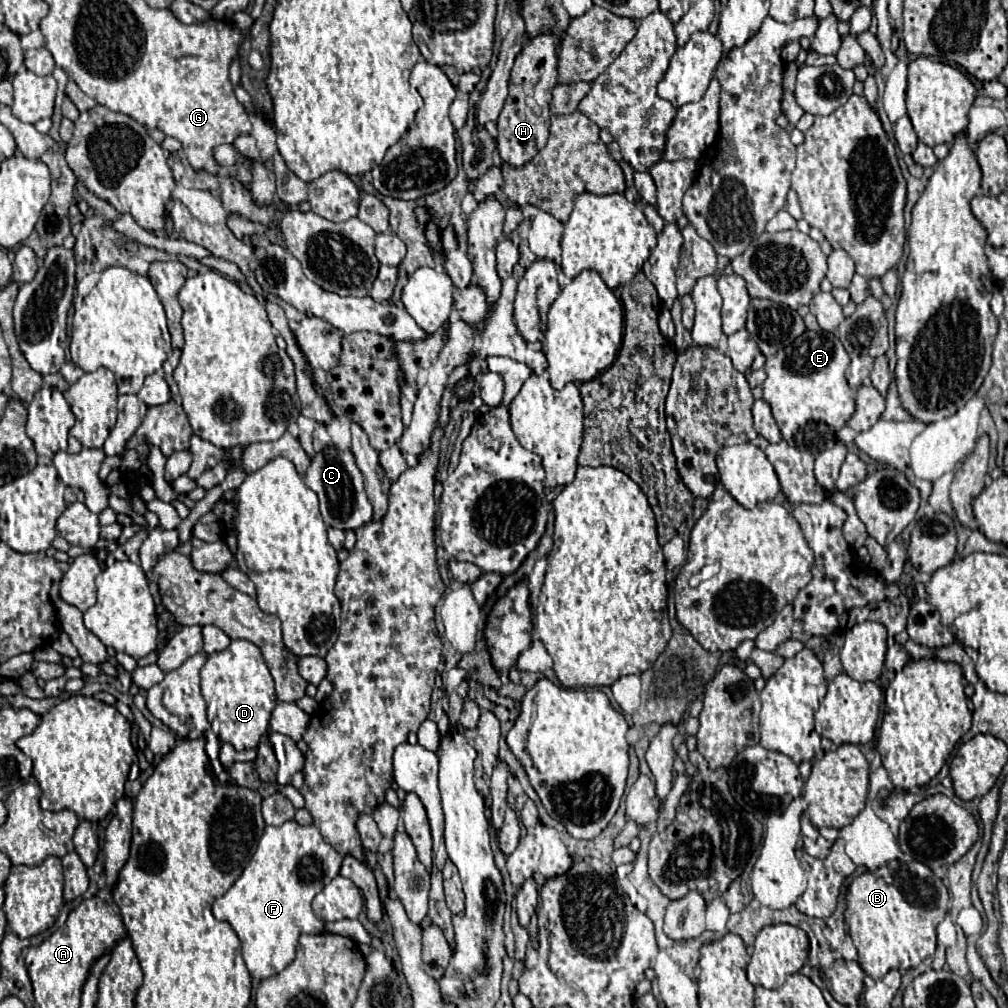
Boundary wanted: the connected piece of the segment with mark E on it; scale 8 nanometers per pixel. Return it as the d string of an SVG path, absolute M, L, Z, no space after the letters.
M805 331L775 357L767 357L763 399L771 405L781 435L791 447L817 455L835 445L837 433L855 413L855 393L845 379L847 367L849 355L841 341L825 331Z

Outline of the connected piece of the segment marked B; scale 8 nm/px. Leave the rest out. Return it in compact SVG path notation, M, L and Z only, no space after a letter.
M891 861L875 871L865 871L849 883L845 899L845 923L857 947L859 965L875 981L883 979L891 969L903 973L933 955L937 943L935 929L949 909L947 887L919 861Z

